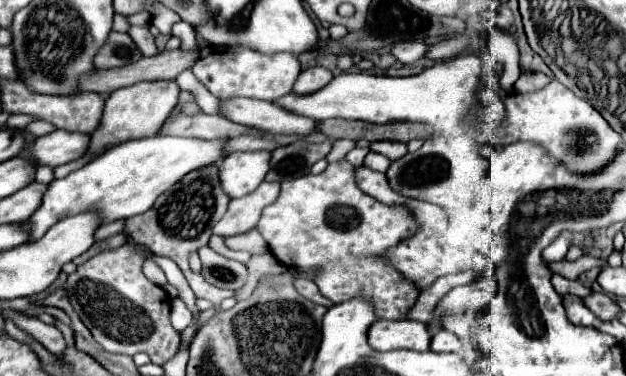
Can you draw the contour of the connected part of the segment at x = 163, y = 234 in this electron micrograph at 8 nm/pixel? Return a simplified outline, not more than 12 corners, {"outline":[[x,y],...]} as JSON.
{"outline":[[219,167],[187,173],[125,233],[173,259],[195,297],[219,307],[215,289],[189,267],[209,245],[229,195]]}

